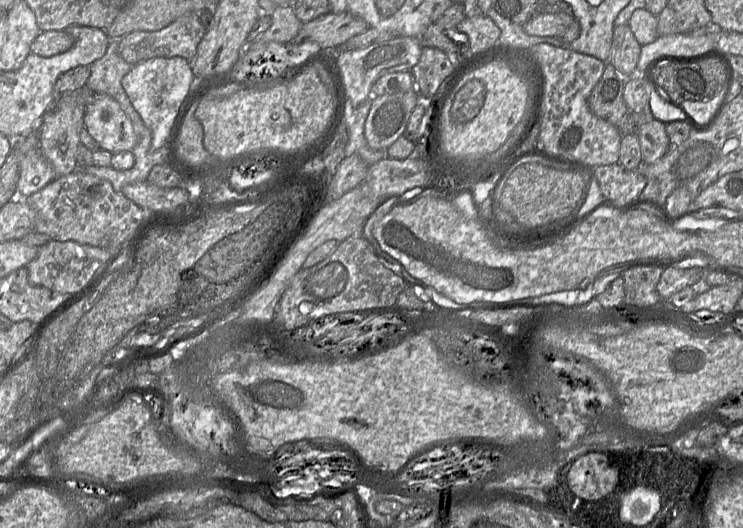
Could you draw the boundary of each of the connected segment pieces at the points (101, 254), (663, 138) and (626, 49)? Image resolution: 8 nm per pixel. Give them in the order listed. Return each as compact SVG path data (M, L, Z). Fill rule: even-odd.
M50 240L39 248L38 255L27 264L32 285L43 286L59 293L75 294L82 291L110 260L112 255L96 246L75 241Z
M653 119L640 128L638 138L644 165L656 162L670 148L671 142L665 125L663 122Z
M628 24L614 27L613 40L608 60L626 77L636 73L641 45L634 37Z

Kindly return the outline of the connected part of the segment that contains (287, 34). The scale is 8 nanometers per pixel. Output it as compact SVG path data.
M291 5L277 6L271 13L272 24L253 42L292 42L303 23L296 17Z

